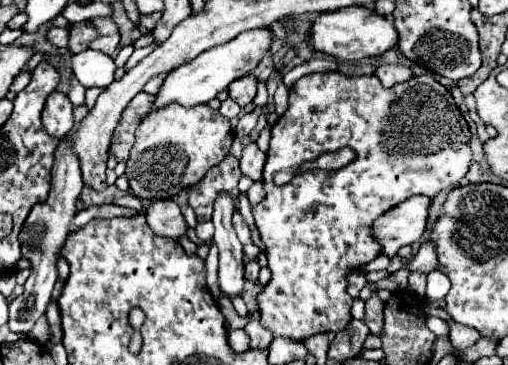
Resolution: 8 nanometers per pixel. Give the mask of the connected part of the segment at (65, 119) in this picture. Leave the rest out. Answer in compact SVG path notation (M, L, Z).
M54 91L46 99L46 107L42 111L42 127L46 129L48 135L62 139L72 129L72 125L74 125L74 119L72 119L70 99L64 93Z

